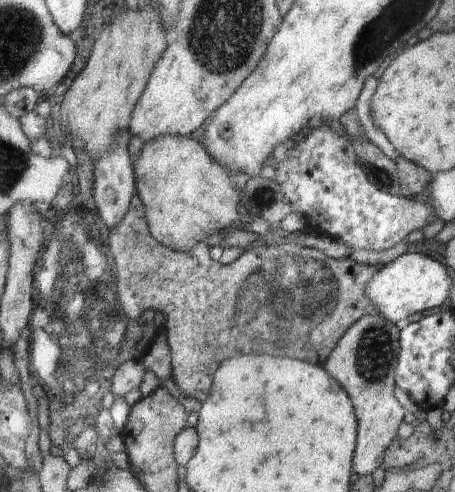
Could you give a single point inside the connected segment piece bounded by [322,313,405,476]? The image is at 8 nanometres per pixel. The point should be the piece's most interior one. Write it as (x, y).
(363, 362)

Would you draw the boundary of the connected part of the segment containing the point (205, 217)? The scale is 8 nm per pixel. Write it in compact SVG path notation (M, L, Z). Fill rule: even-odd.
M165 134L146 143L135 173L138 194L147 208L150 234L163 245L192 251L199 244L207 244L210 236L242 226L241 198L232 182L232 170L194 138Z

